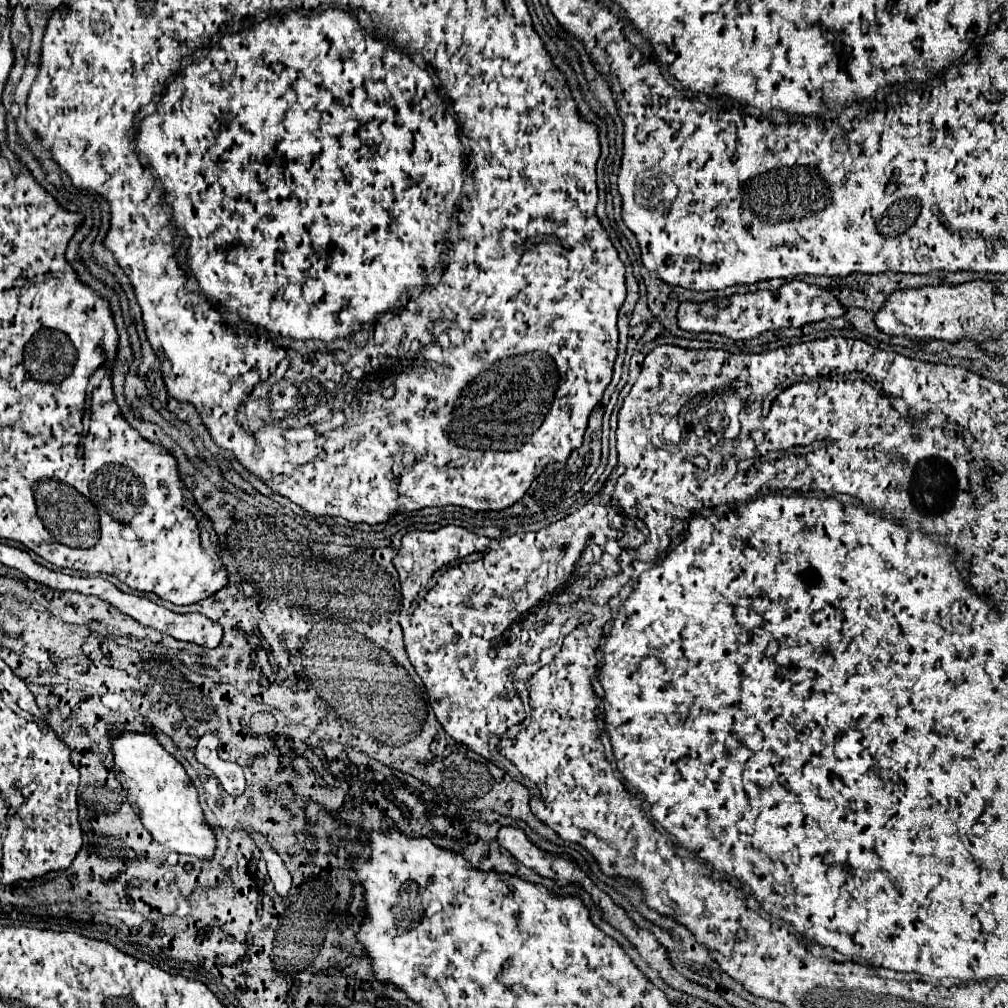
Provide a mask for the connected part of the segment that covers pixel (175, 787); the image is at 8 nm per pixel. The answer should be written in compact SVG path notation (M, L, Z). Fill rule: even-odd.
M120 731L110 737L110 745L116 779L122 783L128 803L136 809L142 825L152 833L152 837L170 851L210 859L216 839L202 815L196 787L192 785L186 769L150 733Z

